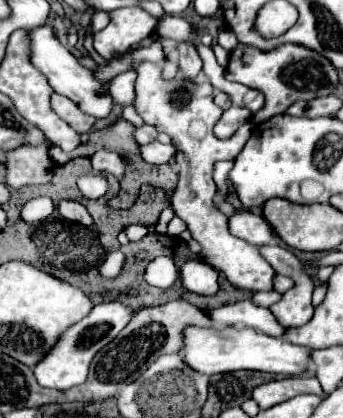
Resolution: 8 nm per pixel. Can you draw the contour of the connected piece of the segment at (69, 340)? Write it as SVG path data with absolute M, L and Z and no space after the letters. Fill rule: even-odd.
M119 300L97 304L89 312L89 316L83 318L81 322L77 322L77 326L71 326L63 334L63 338L57 342L57 346L53 346L53 350L49 350L47 358L43 358L43 362L39 362L39 366L33 368L37 382L41 386L49 386L55 390L69 390L77 384L83 384L87 378L87 368L89 368L89 362L93 360L93 356L105 344L109 344L129 324L129 320L133 316L135 316L135 310L121 304Z

